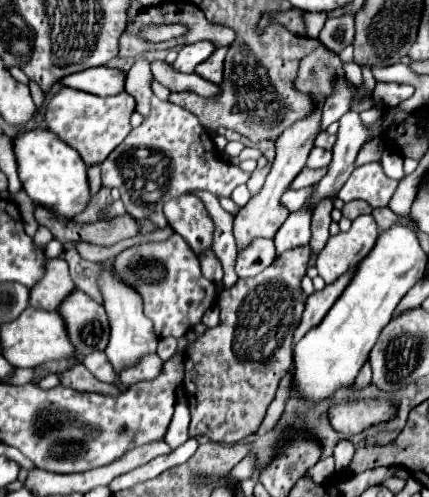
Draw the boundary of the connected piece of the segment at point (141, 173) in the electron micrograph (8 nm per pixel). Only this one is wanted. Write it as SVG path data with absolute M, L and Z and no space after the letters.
M138 60L130 72L128 72L128 80L126 80L126 92L134 96L134 100L138 102L138 112L144 116L144 122L134 128L126 140L106 158L106 162L100 166L102 170L102 186L106 188L118 188L122 194L122 202L126 206L126 212L138 220L150 220L154 222L158 228L168 226L162 206L170 200L176 198L180 194L190 194L192 190L208 190L216 196L230 196L232 190L238 184L246 184L250 174L240 170L238 166L228 166L222 156L218 154L218 150L212 146L212 138L208 136L208 132L200 126L200 122L184 108L170 104L170 102L162 102L158 100L152 90L150 90L150 80L152 80L152 72L146 60Z

